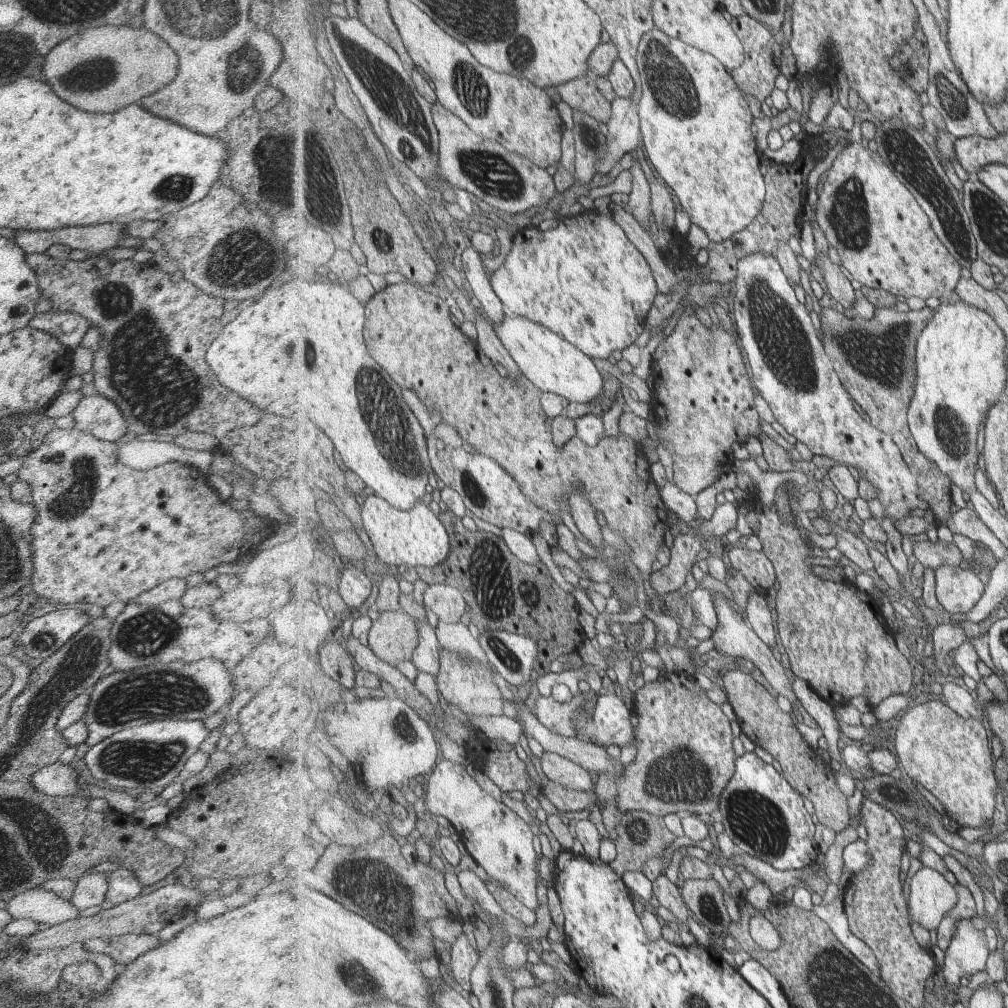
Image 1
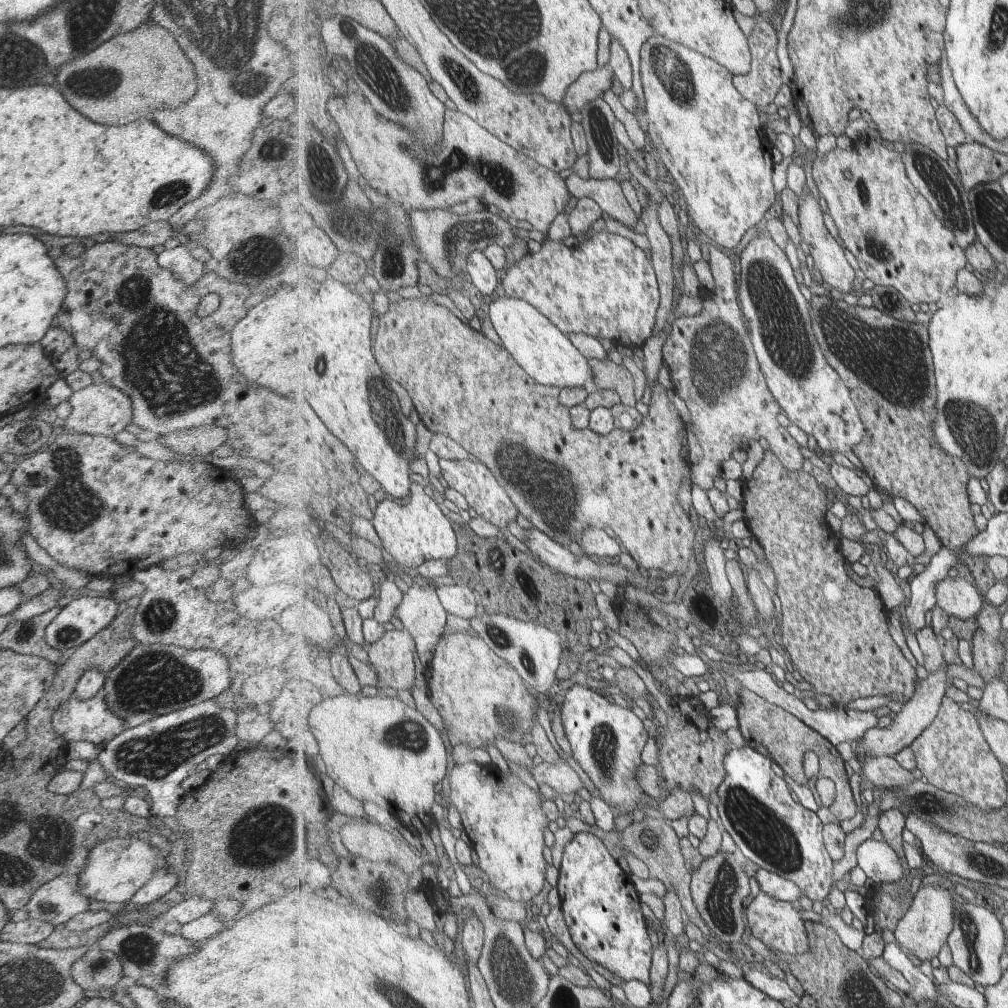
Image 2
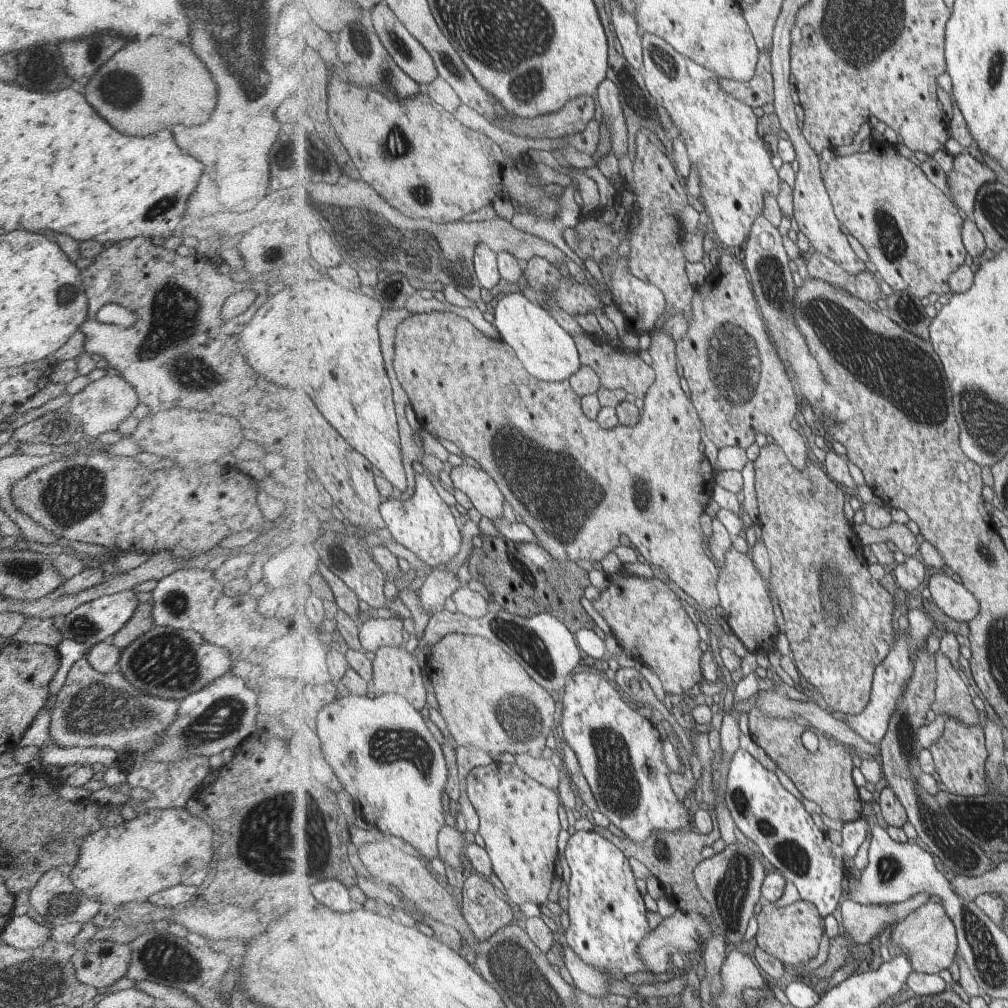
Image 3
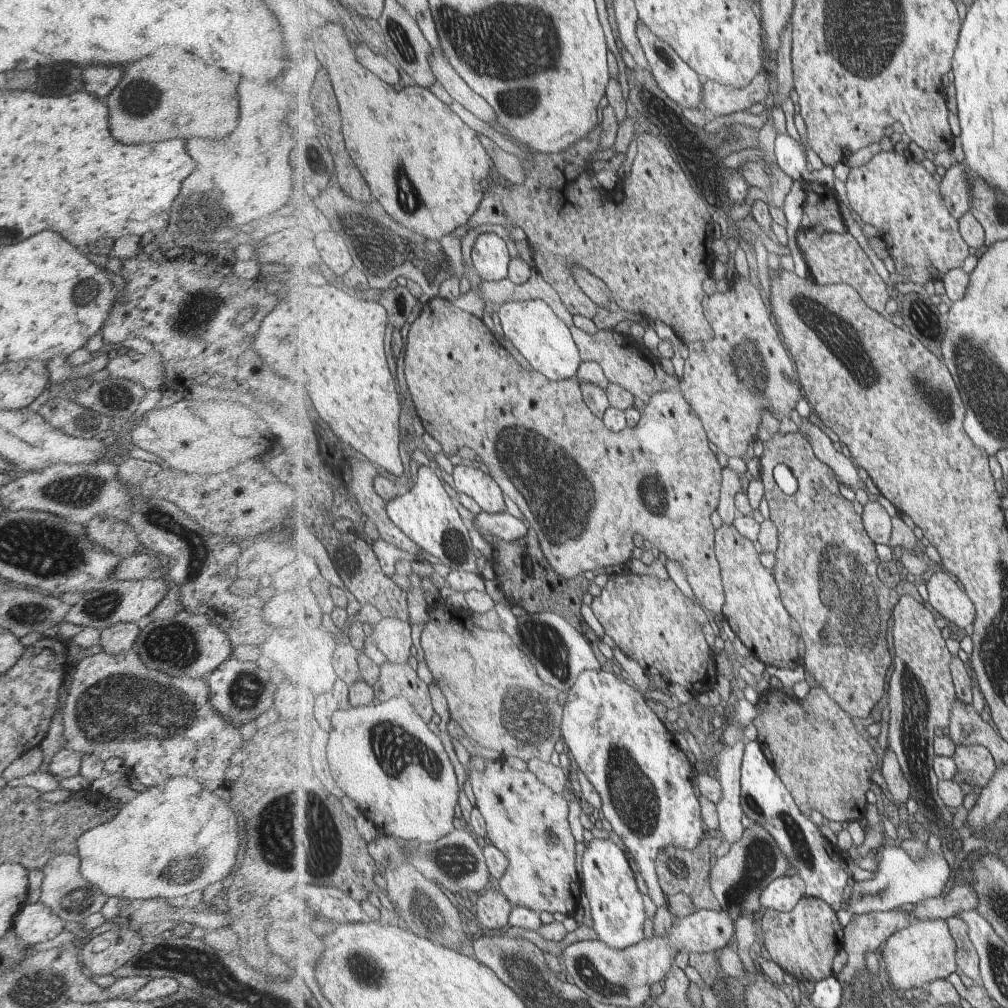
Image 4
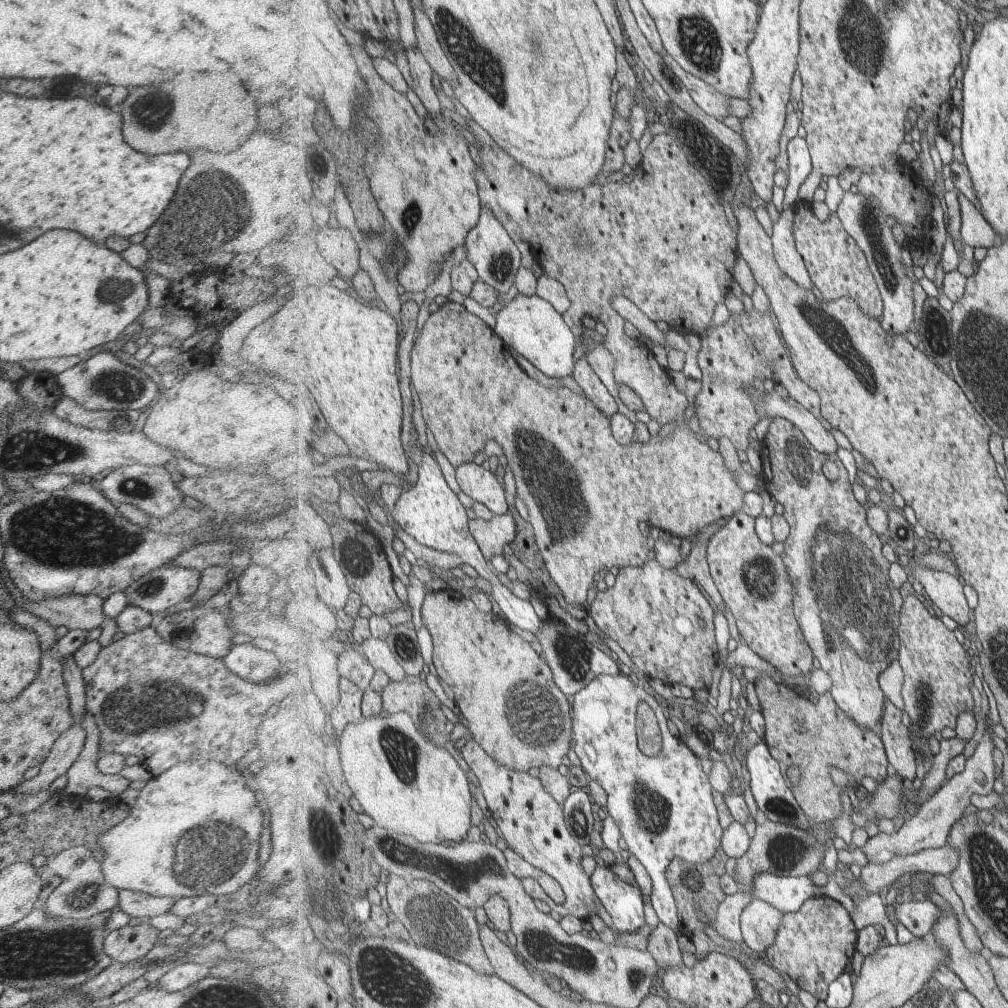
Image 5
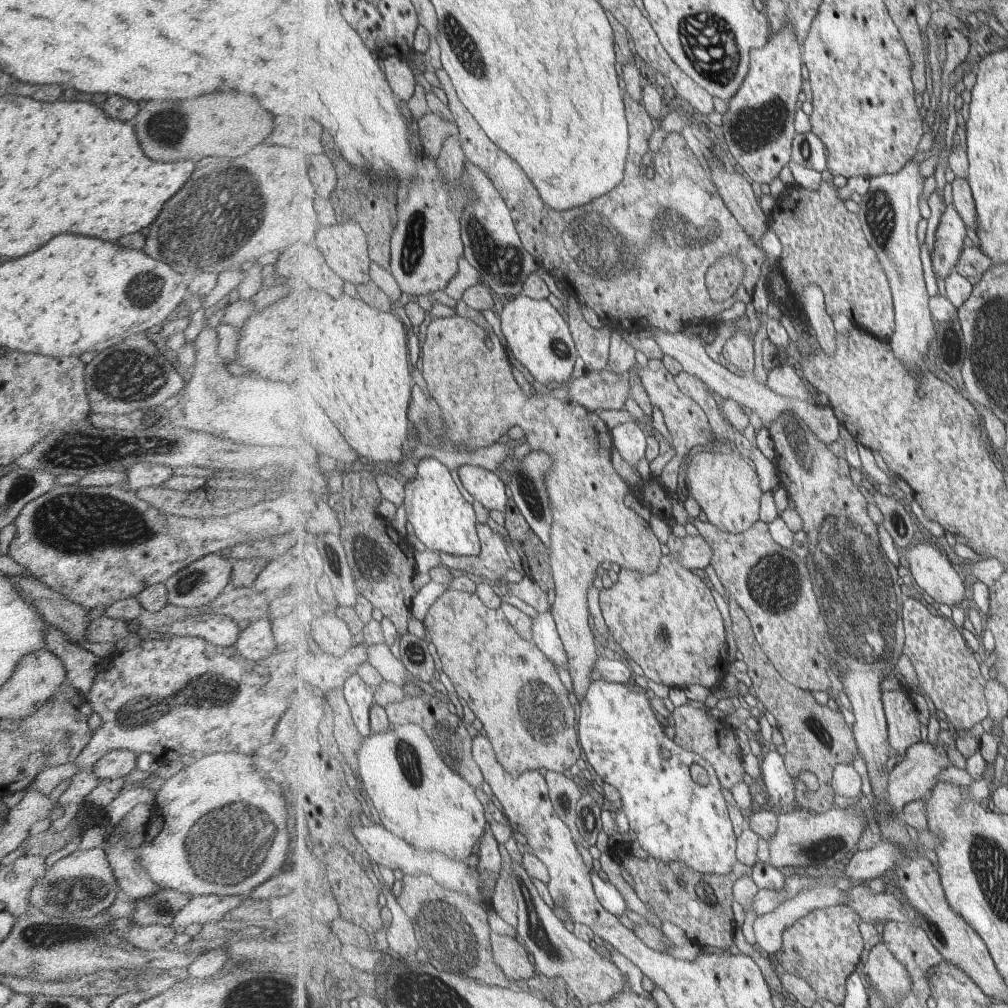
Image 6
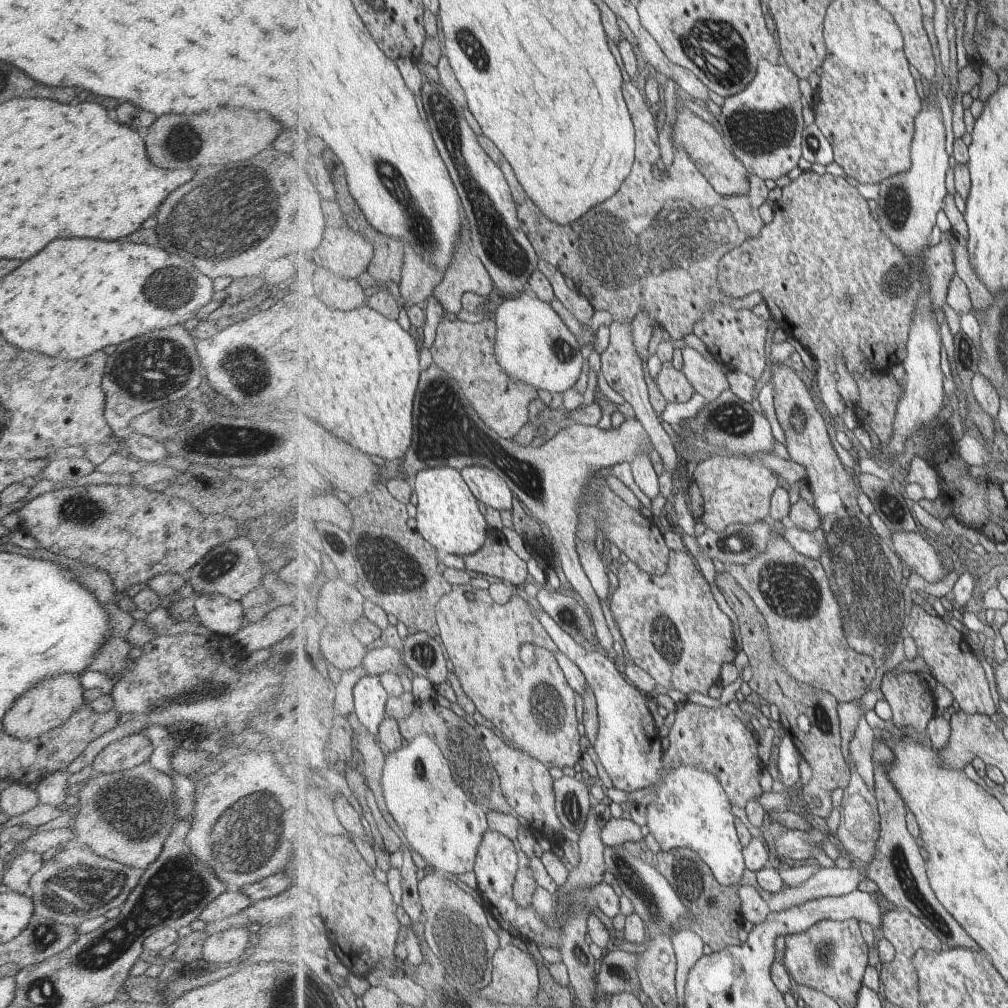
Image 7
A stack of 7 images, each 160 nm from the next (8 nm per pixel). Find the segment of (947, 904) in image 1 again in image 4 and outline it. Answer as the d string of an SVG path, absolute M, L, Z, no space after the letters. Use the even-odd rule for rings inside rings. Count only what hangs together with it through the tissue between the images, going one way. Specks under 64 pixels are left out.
M913 920L909 927L898 930L887 939L881 954L890 987L903 990L925 988L934 980L945 979L957 970L957 944L951 936L946 920Z

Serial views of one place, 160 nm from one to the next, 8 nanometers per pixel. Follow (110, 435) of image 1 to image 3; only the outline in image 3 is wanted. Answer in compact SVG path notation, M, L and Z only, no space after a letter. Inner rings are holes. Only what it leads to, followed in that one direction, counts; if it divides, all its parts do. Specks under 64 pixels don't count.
M119 374L103 376L88 383L83 389L75 393L67 403L65 410L67 419L76 429L85 434L96 437L109 430L117 430L117 426L127 416L130 416L139 400L136 390Z

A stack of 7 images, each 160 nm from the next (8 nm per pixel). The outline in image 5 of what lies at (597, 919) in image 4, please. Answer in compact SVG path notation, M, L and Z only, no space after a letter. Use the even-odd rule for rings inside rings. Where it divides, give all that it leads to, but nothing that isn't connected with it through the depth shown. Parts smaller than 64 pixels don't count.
M613 860L607 868L597 866L591 877L596 896L618 932L633 932L645 926L641 888L628 866L621 868Z

